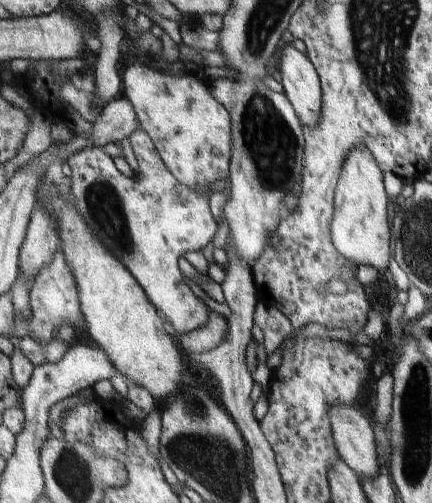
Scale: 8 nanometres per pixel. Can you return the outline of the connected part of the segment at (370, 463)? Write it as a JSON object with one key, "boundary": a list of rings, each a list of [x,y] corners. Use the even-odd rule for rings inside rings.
{"boundary":[[[334,403],[329,408],[337,449],[360,477],[374,478],[381,472],[374,422],[356,404]]]}

